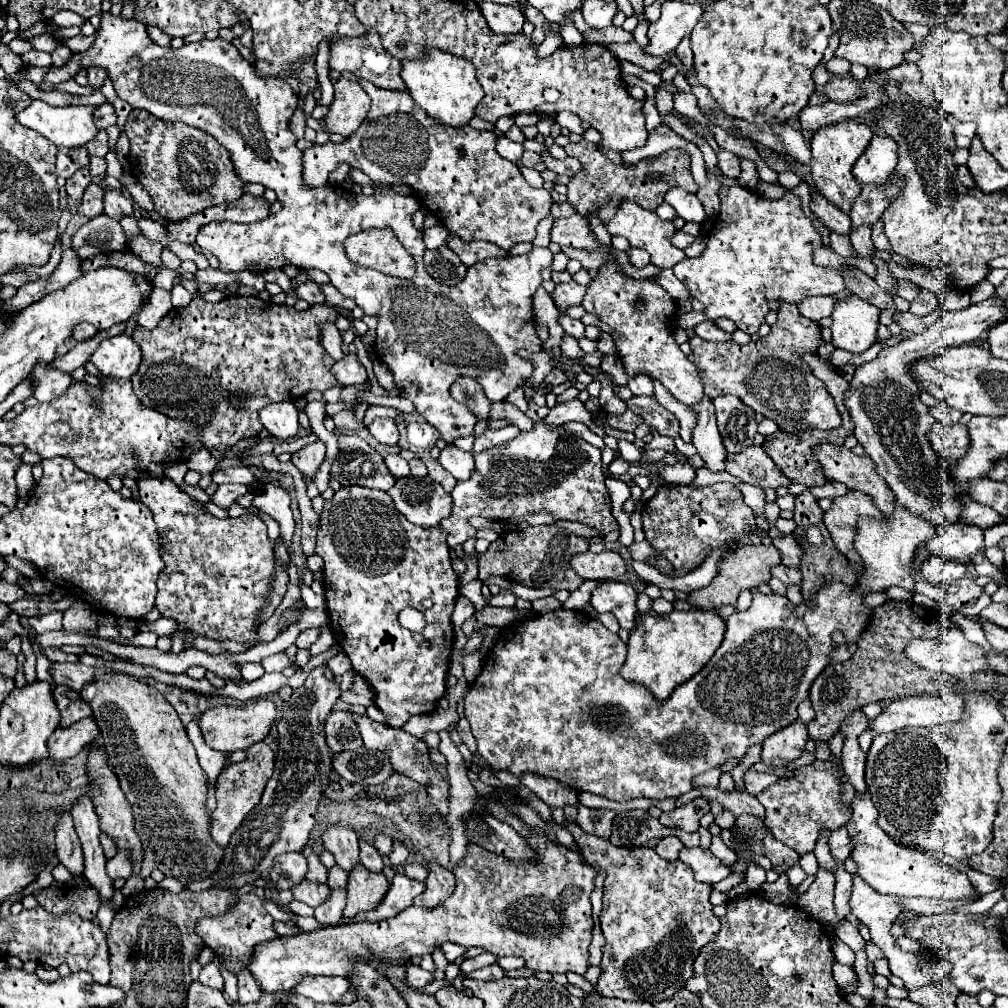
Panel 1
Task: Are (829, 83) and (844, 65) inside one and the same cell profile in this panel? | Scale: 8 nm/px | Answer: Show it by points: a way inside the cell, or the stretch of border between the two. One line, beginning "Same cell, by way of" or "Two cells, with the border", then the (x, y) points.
Two cells, with the border (825, 66), (829, 72), (836, 74), (839, 78), (844, 78), (844, 76), (848, 76), (851, 73)

